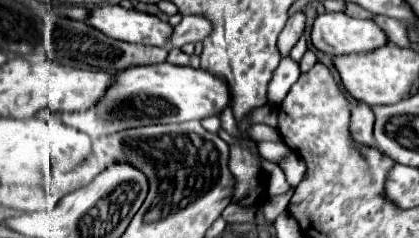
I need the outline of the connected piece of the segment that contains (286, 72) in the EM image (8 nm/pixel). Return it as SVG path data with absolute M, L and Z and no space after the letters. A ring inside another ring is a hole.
M283 56L279 66L275 68L275 72L271 76L271 82L267 88L267 102L277 106L283 100L283 94L289 92L291 84L295 84L299 74L301 74L299 64L291 56Z

